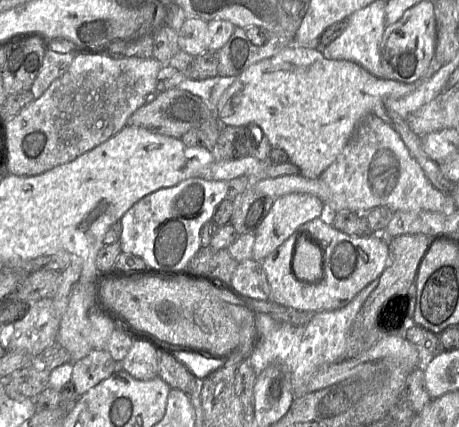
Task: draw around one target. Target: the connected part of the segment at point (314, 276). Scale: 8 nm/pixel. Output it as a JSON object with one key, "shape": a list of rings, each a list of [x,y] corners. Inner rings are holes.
{"shape":[[[309,237],[299,238],[292,258],[294,275],[307,283],[318,283],[323,278],[323,254],[320,246]]]}

